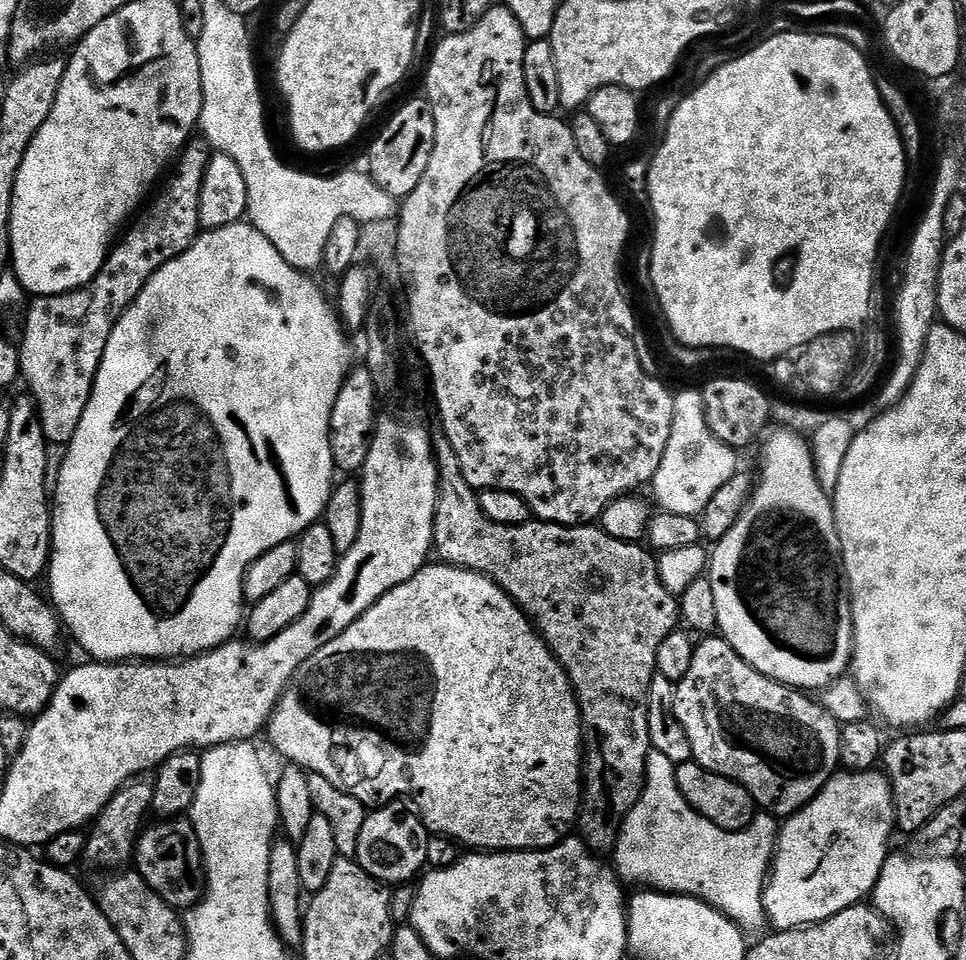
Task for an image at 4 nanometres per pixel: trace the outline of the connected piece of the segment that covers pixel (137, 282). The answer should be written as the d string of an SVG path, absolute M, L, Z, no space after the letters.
M204 146L192 147L185 147L180 153L174 167L159 185L158 191L147 201L143 211L131 221L127 231L113 243L102 270L87 288L79 288L57 296L37 296L31 301L32 305L31 303L27 305L29 308L24 316L24 337L18 340L19 379L22 384L24 380L25 386L29 388L25 389L36 402L36 415L40 417L42 434L49 444L66 446L74 438L78 422L90 402L90 394L104 357L106 342L110 338L112 327L119 322L122 313L138 298L138 294L148 285L148 280L153 274L162 266L166 266L166 262L181 256L202 231L198 218L198 198L210 152Z

